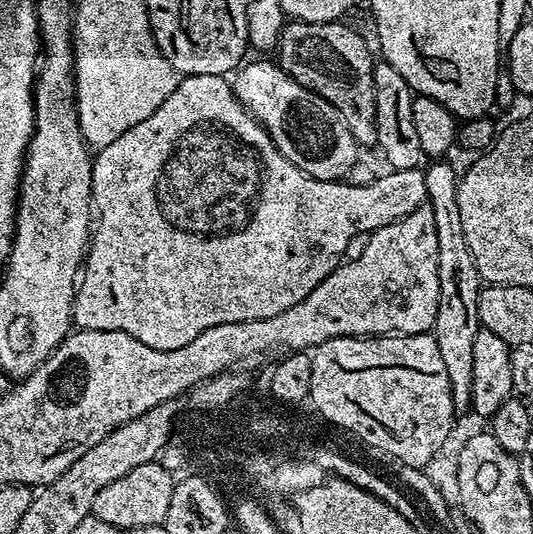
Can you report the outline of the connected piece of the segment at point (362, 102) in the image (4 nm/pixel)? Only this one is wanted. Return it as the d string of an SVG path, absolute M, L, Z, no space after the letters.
M304 20L284 23L277 49L277 63L298 84L316 92L325 102L337 110L345 122L349 134L364 149L377 145L377 122L375 121L375 87L373 70L376 61L359 32L354 32L347 22L333 24L310 24Z

